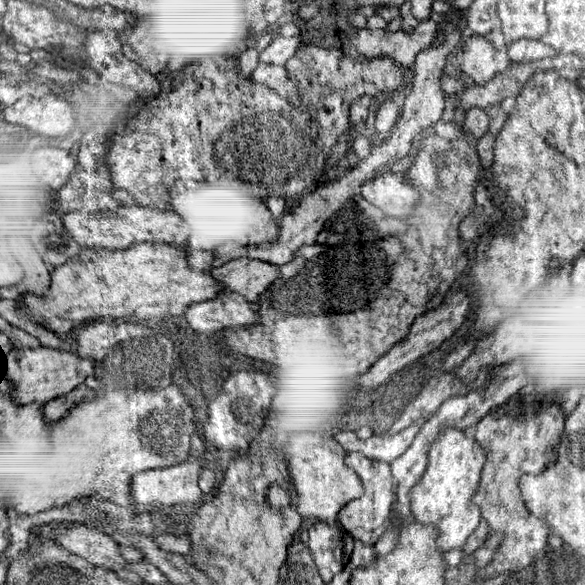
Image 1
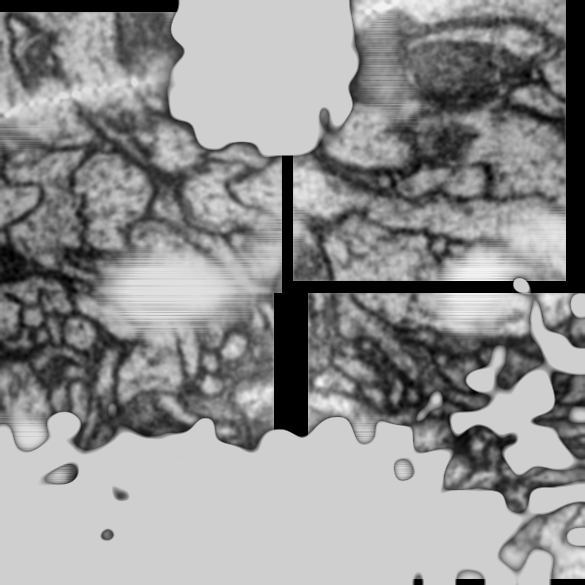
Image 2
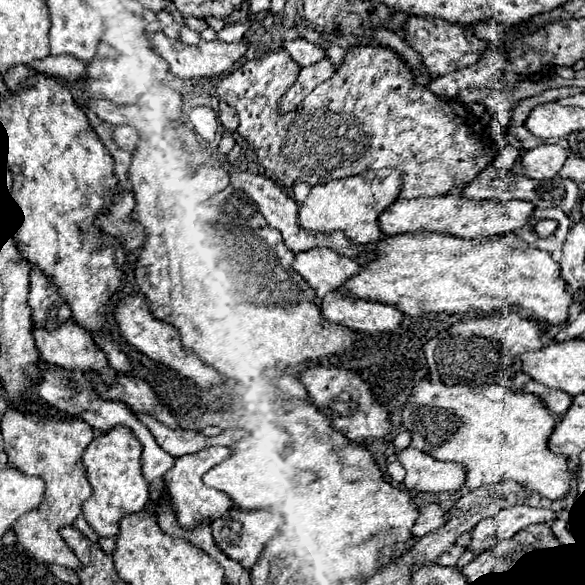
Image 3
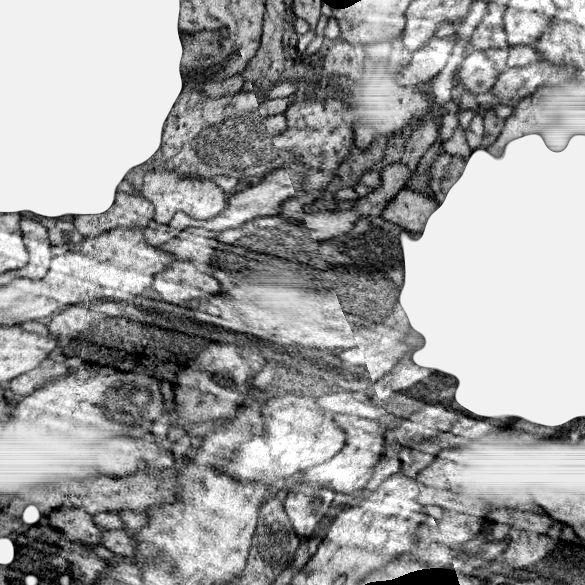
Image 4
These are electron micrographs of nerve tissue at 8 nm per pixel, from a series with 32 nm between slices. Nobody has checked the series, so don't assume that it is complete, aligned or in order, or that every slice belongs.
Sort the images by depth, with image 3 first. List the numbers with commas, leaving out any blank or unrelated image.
3, 1, 4, 2

